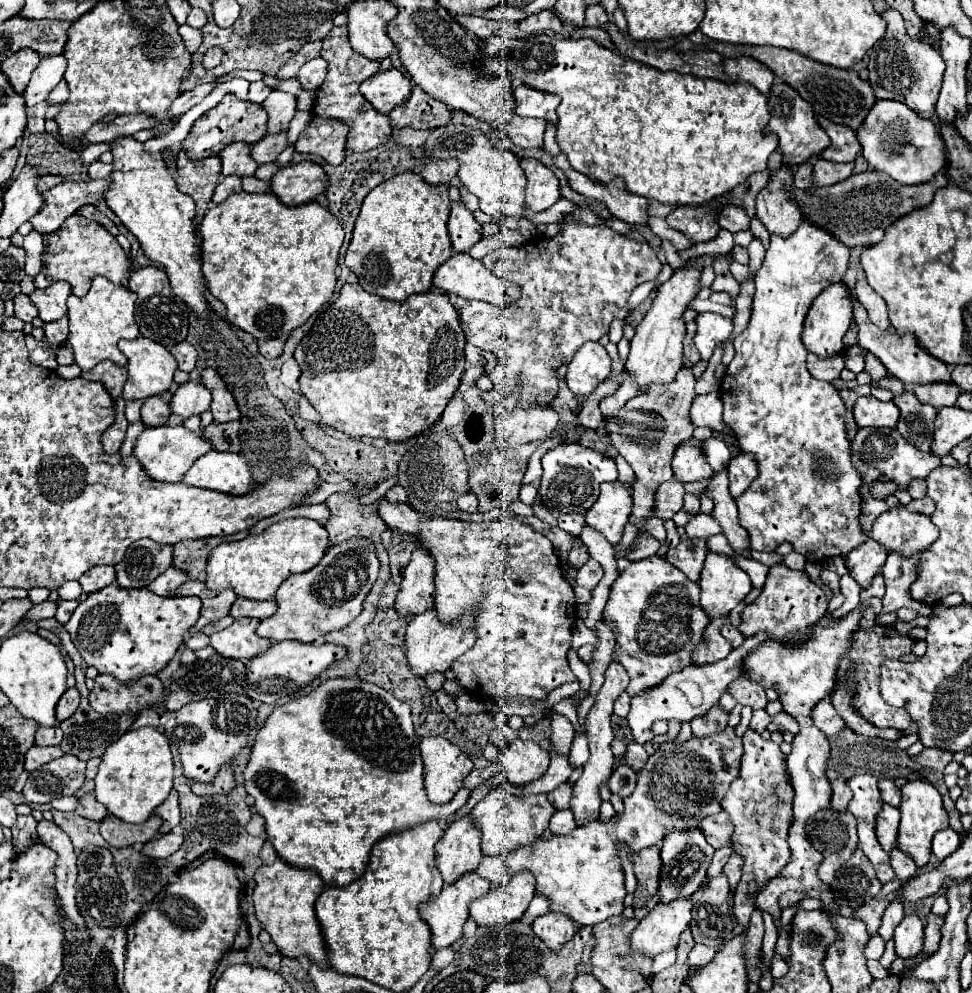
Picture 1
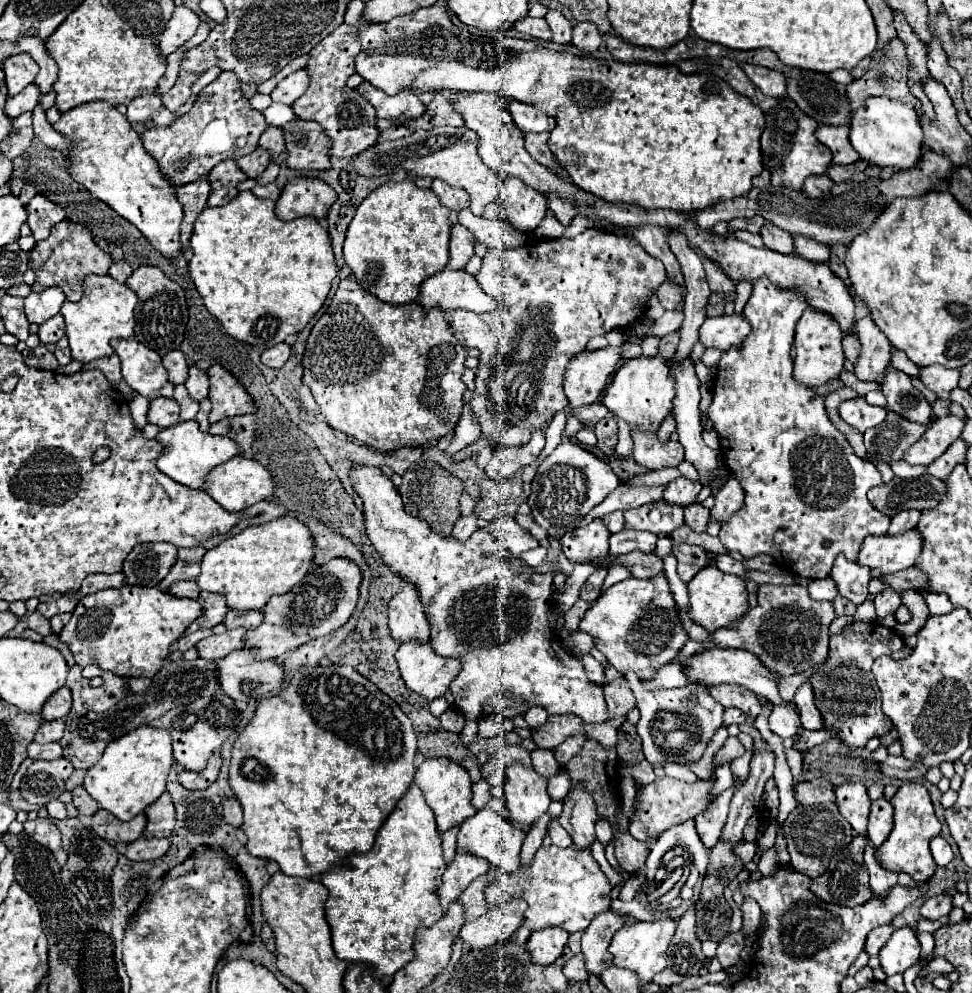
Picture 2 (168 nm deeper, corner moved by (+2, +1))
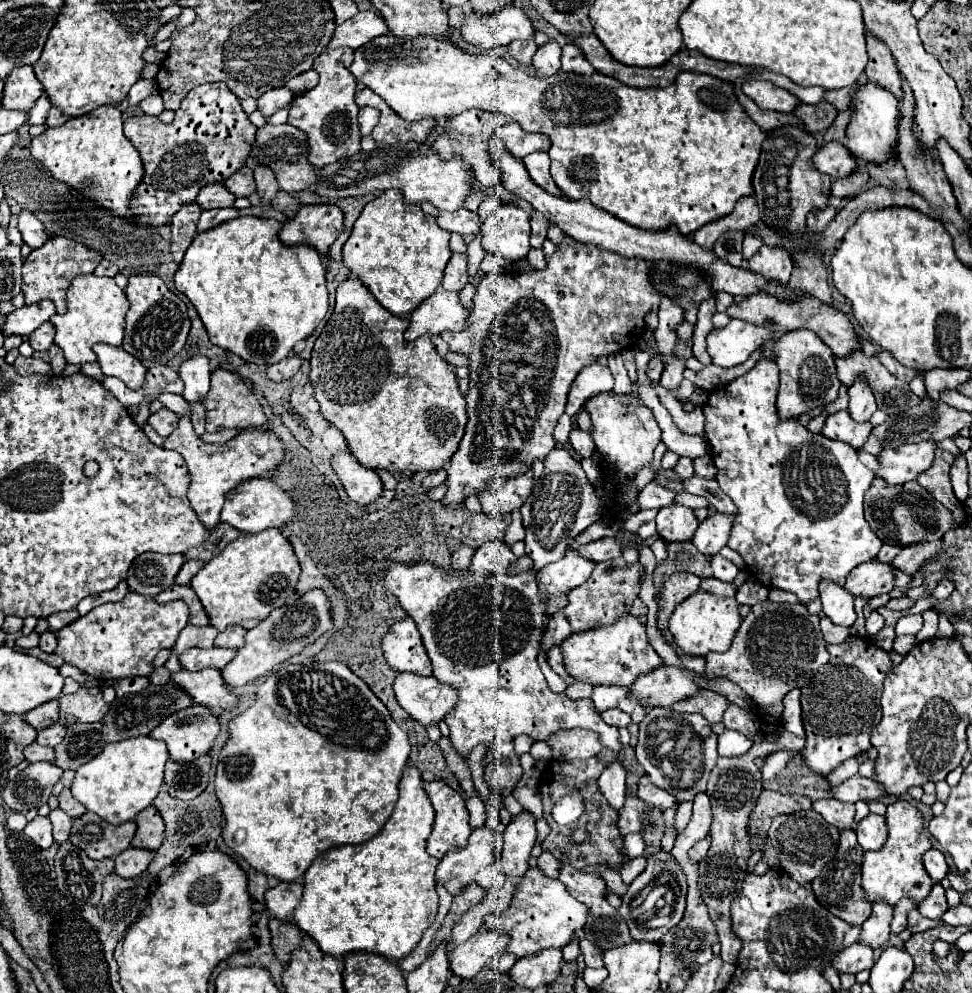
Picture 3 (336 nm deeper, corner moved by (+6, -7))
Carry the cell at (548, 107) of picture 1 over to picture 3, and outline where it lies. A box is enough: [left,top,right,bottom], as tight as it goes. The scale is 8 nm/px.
[496,122,550,158]

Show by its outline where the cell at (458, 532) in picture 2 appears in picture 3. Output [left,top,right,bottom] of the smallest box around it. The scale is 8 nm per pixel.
[452,544,474,570]

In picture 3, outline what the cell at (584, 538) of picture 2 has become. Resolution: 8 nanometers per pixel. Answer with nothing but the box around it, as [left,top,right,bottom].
[536,548,596,596]

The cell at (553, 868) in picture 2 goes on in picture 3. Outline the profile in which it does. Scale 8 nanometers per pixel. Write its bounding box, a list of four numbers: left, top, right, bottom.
[484,866,588,958]

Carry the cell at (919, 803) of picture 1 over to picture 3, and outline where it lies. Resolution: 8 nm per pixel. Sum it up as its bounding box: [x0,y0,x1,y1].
[862,800,932,904]

